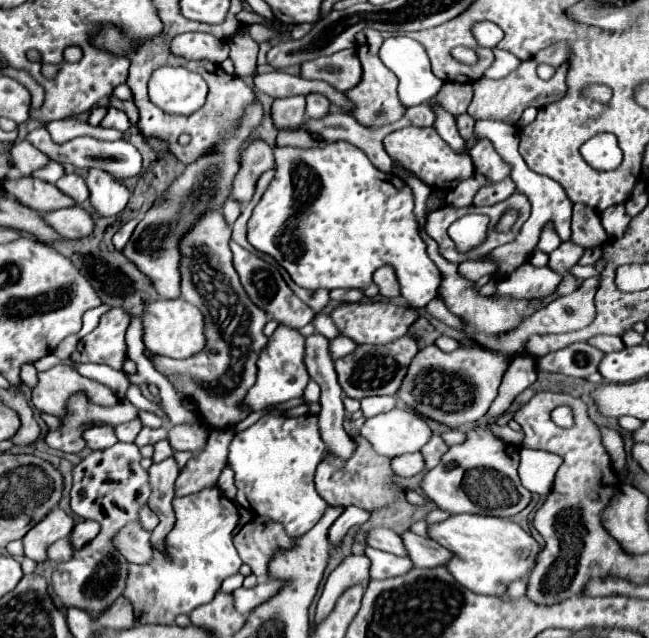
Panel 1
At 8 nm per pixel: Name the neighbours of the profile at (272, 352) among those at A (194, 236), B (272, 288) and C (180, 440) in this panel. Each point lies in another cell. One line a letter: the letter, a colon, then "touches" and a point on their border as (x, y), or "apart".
A: touches (256, 377)
B: touches (290, 327)
C: apart

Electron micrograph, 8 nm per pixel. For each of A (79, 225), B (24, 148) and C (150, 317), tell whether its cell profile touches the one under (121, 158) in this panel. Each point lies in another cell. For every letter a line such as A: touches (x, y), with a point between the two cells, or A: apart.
A: apart
B: touches (38, 149)
C: apart

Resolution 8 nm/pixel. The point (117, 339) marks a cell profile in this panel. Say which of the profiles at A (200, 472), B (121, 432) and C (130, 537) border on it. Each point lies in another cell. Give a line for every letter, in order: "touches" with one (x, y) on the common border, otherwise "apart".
A: apart
B: apart
C: apart

